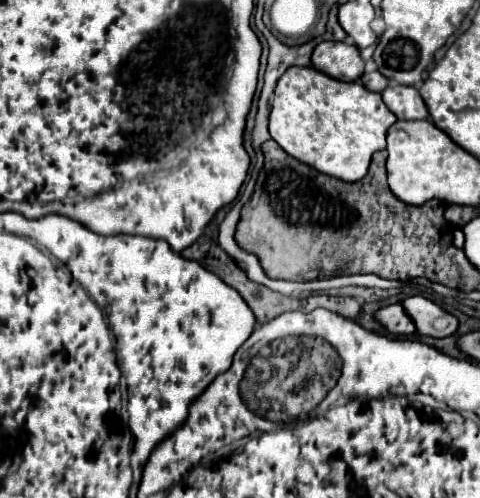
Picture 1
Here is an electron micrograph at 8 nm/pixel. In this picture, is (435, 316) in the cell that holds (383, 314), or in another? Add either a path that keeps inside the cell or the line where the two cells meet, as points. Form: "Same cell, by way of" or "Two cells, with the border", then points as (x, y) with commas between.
Two cells, with the border (401, 303), (404, 306), (404, 309), (408, 312), (408, 315), (410, 315), (410, 317), (412, 318), (412, 321), (416, 326), (417, 334)

